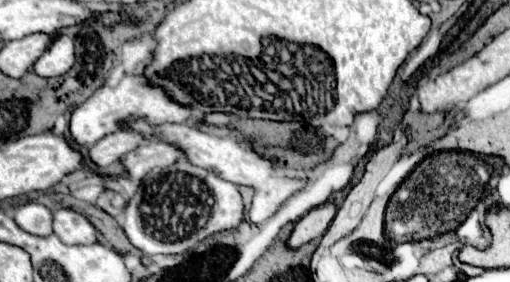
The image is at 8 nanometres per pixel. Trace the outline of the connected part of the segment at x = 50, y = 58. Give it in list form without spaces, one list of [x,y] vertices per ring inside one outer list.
[[[58,34],[44,54],[32,64],[32,70],[42,78],[62,76],[72,68],[74,58],[74,42],[68,36]]]

